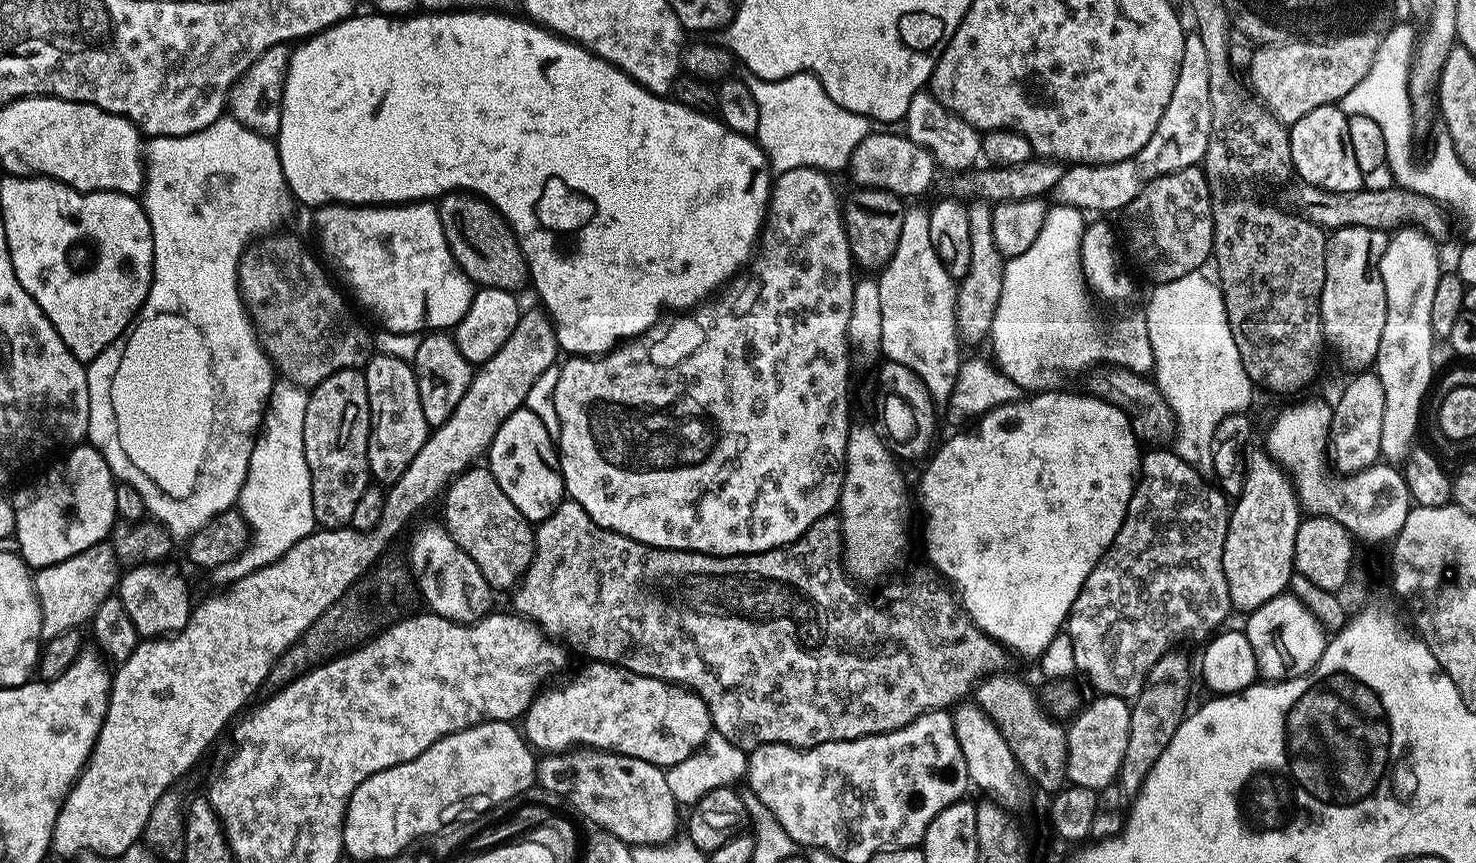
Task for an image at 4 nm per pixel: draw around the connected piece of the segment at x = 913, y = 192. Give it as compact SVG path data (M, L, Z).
M880 130L884 132L869 131L862 142L854 150L848 168L857 180L860 188L880 188L883 192L892 192L901 198L920 196L932 184L932 179L938 173L935 158L922 146L918 146L906 134L900 136L896 130Z

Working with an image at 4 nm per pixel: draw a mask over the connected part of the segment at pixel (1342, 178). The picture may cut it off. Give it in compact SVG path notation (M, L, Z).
M1336 104L1318 106L1298 122L1290 125L1290 154L1295 175L1305 184L1313 184L1331 192L1356 192L1365 187L1366 176L1358 170L1354 149L1350 146L1349 113Z

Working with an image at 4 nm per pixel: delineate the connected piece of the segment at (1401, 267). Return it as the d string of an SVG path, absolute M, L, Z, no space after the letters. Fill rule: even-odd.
M1403 226L1389 235L1380 263L1382 286L1386 286L1386 326L1382 326L1374 371L1384 391L1380 455L1392 462L1403 462L1412 453L1417 443L1416 431L1420 428L1420 407L1432 384L1434 335L1430 310L1442 275L1440 252L1436 248L1439 248L1437 241L1423 229Z

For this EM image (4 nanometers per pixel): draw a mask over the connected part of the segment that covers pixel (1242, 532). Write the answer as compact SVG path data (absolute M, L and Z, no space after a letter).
M1267 451L1252 452L1242 464L1244 483L1241 494L1230 508L1228 517L1228 533L1222 552L1222 568L1226 574L1226 582L1230 590L1233 609L1241 613L1253 612L1258 606L1270 602L1270 598L1283 596L1289 591L1288 583L1296 567L1294 562L1294 544L1298 534L1298 526L1302 519L1300 507L1302 501L1296 492L1293 478L1272 459Z

